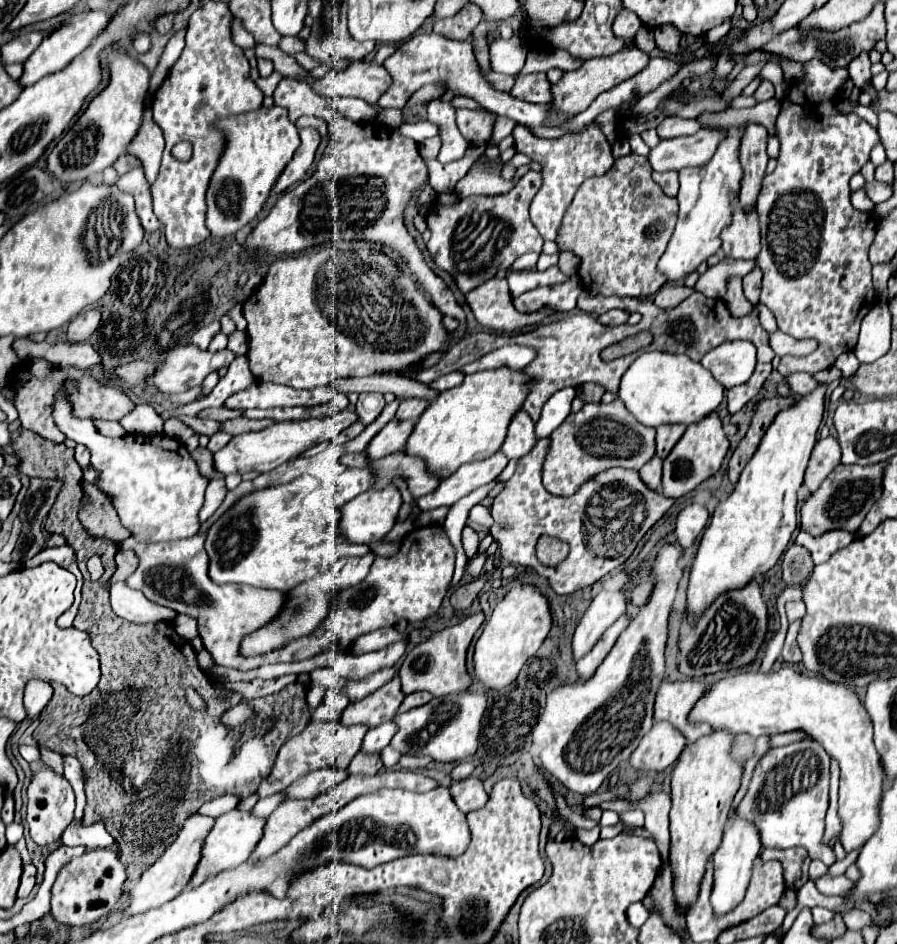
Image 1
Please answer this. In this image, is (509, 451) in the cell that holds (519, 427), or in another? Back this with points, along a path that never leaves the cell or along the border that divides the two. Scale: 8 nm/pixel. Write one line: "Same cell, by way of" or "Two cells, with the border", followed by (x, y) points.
Same cell, by way of (517, 440)

